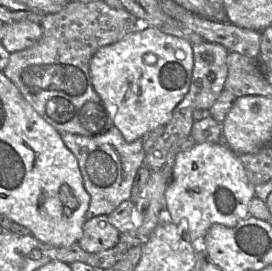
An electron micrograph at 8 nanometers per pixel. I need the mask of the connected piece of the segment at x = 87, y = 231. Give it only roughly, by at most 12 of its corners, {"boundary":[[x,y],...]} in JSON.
{"boundary":[[108,216],[84,222],[78,243],[94,254],[115,247],[119,235]]}

